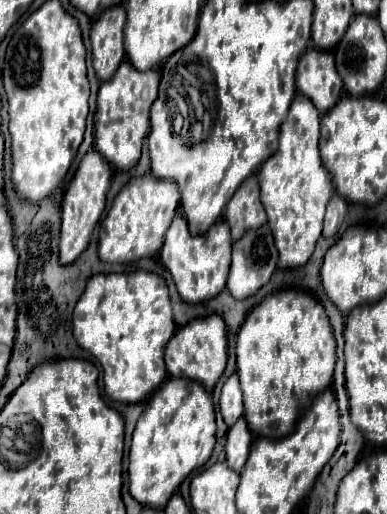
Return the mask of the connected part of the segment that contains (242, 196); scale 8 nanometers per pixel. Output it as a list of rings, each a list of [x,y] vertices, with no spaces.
[[[254,174],[248,176],[240,184],[236,194],[228,202],[224,216],[230,224],[232,240],[240,238],[240,234],[244,234],[244,230],[266,224],[264,206],[260,202],[260,184],[258,184],[258,178]]]

